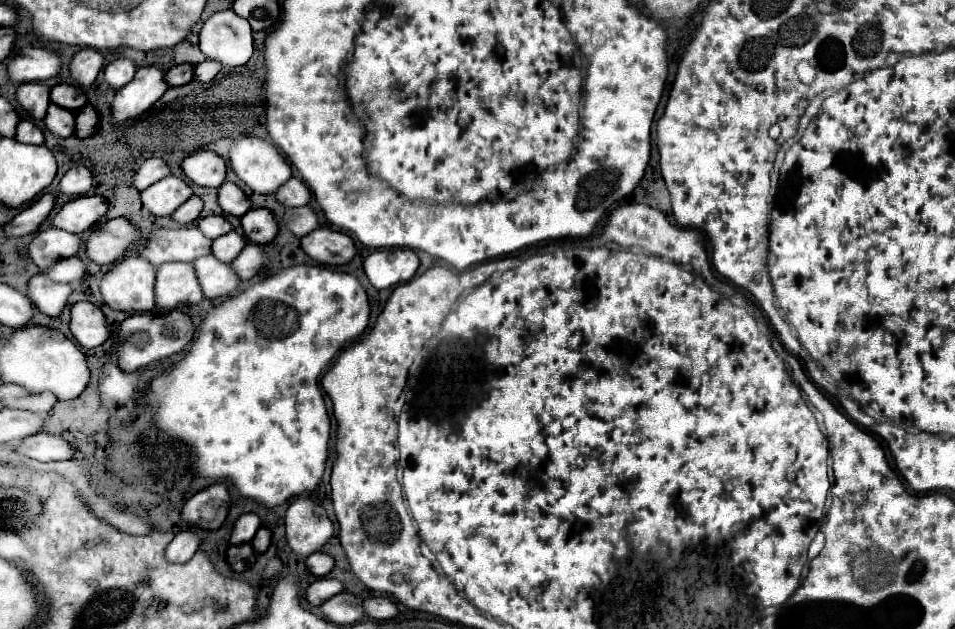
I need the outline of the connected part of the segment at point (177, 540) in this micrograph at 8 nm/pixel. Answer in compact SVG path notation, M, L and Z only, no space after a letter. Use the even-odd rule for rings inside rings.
M187 530L187 532L179 532L175 534L175 538L171 540L171 544L167 546L167 552L165 552L165 558L169 562L187 562L199 548L199 536L193 532L193 530Z

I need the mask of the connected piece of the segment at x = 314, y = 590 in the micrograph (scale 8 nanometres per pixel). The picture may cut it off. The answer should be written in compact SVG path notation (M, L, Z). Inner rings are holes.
M319 578L307 588L307 600L313 606L321 606L325 600L345 592L345 584L333 578Z

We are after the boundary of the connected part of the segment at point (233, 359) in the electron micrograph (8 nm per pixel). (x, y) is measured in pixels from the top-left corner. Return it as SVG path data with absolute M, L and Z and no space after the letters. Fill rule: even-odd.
M301 264L287 268L287 270L279 270L275 276L269 276L263 282L253 284L251 288L241 292L239 296L233 296L233 298L225 300L223 304L219 304L217 308L213 308L209 312L209 316L203 320L201 330L199 330L199 338L191 346L189 354L179 364L175 364L171 372L155 378L153 390L143 400L155 408L155 422L157 422L159 430L163 430L171 436L177 436L185 444L195 448L195 454L199 458L197 472L201 476L215 478L215 480L231 480L241 496L253 498L267 508L283 504L291 496L297 496L307 490L315 490L317 484L321 482L321 476L325 472L327 446L331 440L331 420L327 416L323 394L317 386L319 384L317 380L323 374L323 370L327 368L327 364L331 362L331 358L337 354L337 350L343 348L345 344L349 344L353 338L361 336L363 330L367 328L367 324L369 324L369 302L367 302L365 290L361 288L361 284L355 276L343 274L343 272L321 265Z

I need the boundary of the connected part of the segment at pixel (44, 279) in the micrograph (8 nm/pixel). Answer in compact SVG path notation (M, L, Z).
M37 274L29 280L29 300L47 316L59 316L67 304L69 294L73 292L71 284L53 282L47 274Z

